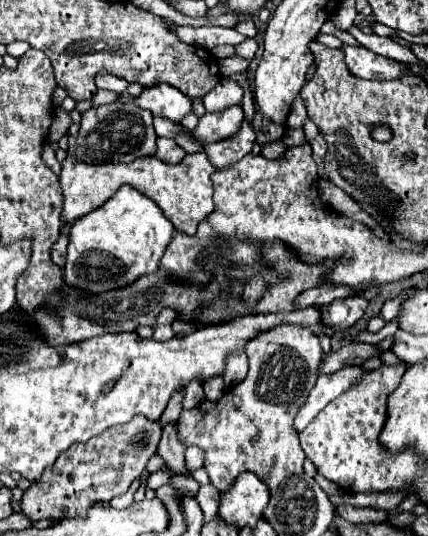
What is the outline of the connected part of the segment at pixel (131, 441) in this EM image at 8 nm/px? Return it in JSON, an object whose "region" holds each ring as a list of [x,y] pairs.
{"region":[[[135,416],[131,422],[111,428],[85,444],[71,444],[71,448],[57,458],[53,468],[49,468],[41,480],[23,494],[23,514],[31,520],[63,520],[81,516],[93,504],[109,502],[111,498],[125,494],[133,480],[145,472],[149,458],[157,454],[161,432],[157,422],[151,422],[145,416]]]}

